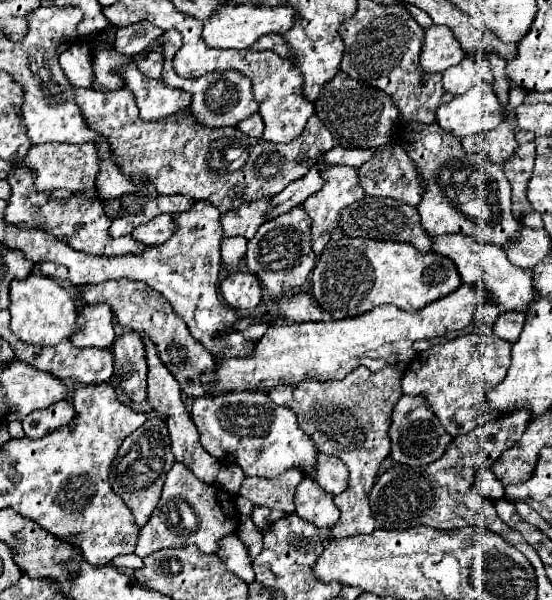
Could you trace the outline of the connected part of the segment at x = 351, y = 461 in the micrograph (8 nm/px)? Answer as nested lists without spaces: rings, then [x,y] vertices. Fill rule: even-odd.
[[[398,365],[384,367],[376,373],[366,367],[358,367],[342,381],[300,381],[294,385],[276,387],[268,393],[276,405],[288,407],[296,415],[300,415],[302,425],[316,443],[318,451],[342,459],[350,471],[350,487],[342,495],[334,497],[334,503],[340,509],[340,519],[330,529],[330,541],[354,535],[368,535],[376,529],[368,495],[378,469],[390,451],[388,423],[390,411],[402,395],[402,375],[404,371],[400,371]]]

